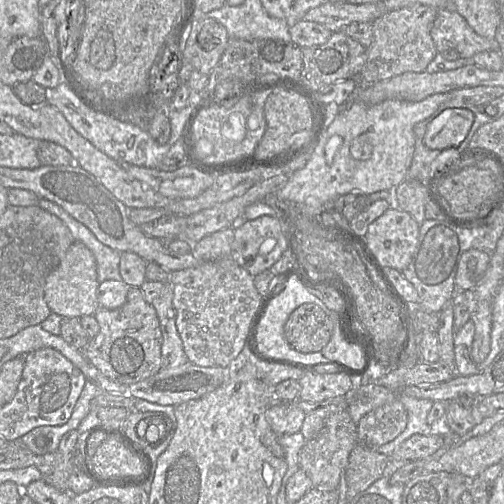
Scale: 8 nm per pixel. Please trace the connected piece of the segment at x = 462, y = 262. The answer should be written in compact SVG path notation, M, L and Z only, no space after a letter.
M470 249L459 259L455 275L455 285L461 291L473 290L483 278L489 265L490 255L484 251Z

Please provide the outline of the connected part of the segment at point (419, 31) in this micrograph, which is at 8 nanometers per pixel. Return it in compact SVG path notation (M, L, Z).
M413 5L386 12L373 23L373 41L367 48L367 58L360 72L361 82L374 84L405 72L423 72L438 53L431 37L431 28L438 9Z

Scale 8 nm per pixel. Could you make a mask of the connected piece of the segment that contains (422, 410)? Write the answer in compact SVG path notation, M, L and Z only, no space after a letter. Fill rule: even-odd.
M399 396L399 400L407 411L407 425L394 440L381 446L373 447L377 452L389 457L400 444L414 434L451 435L449 432L444 431L444 424L443 426L438 423L428 424L427 415L434 402L410 396Z

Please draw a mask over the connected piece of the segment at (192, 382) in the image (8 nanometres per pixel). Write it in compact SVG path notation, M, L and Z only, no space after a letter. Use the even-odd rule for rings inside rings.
M190 361L170 369L161 369L157 374L131 385L121 385L108 379L90 363L88 369L89 381L93 381L101 391L122 394L146 400L162 406L178 406L180 404L199 399L219 388L230 377L229 368L200 367Z

